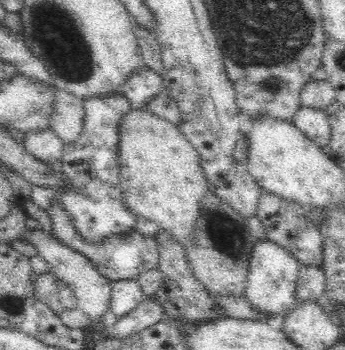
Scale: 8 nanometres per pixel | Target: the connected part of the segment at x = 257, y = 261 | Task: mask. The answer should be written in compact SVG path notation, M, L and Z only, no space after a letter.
M257 238L256 244L251 248L249 266L247 266L244 297L257 309L257 312L273 314L280 321L297 305L295 286L297 286L300 265L287 249L268 239L260 241Z

